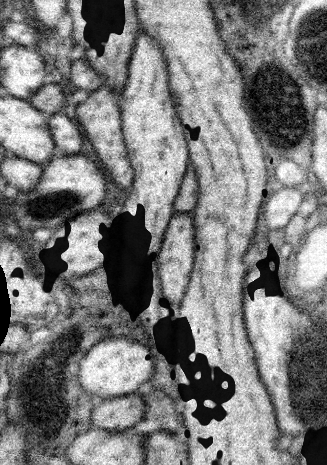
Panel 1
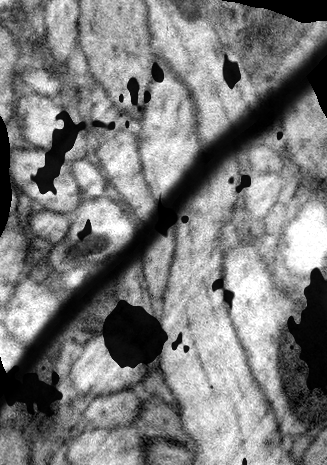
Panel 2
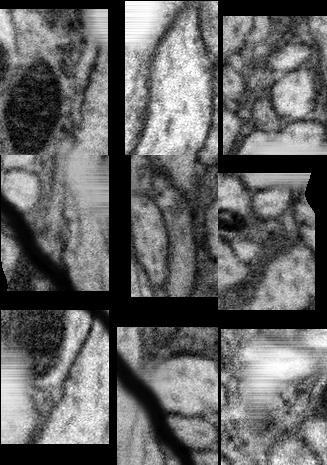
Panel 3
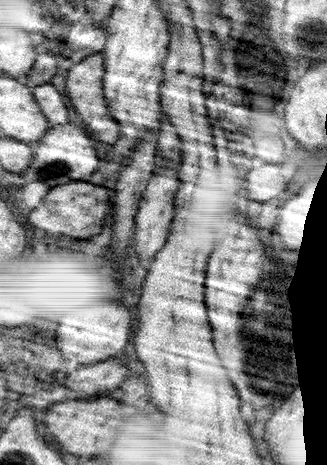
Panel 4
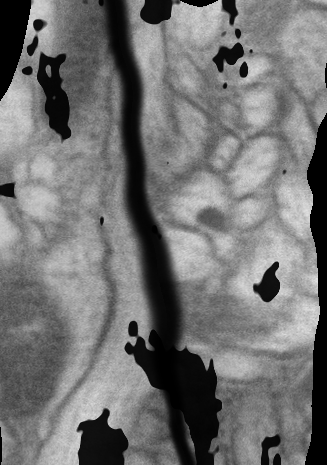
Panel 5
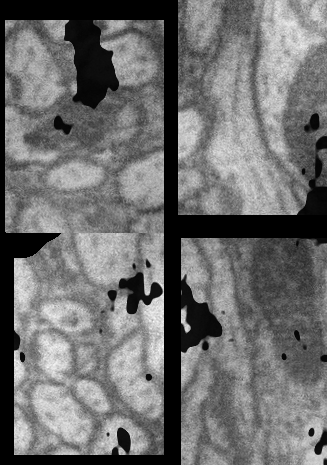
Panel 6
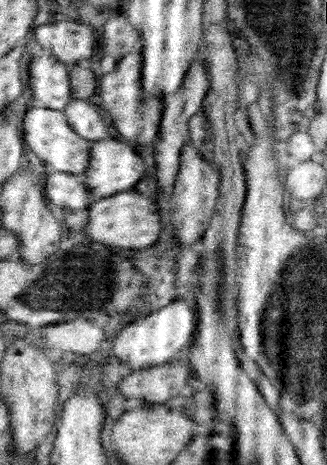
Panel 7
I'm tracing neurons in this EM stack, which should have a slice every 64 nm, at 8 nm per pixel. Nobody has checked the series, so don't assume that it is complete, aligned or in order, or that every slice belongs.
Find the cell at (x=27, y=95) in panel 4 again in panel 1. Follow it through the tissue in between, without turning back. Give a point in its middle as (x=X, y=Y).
(x=10, y=122)

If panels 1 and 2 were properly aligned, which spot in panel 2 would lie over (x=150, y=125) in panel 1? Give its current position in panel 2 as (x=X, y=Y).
(x=173, y=172)

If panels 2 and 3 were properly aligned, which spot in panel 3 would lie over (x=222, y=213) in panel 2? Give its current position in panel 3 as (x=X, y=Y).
(x=63, y=214)

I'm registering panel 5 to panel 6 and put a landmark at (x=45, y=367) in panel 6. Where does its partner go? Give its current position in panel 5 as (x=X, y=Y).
(x=261, y=121)

